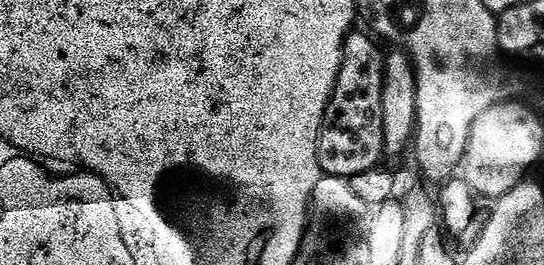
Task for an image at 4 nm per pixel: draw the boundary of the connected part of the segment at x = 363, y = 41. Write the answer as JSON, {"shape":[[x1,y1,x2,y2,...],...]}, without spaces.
{"shape":[[351,32,346,37,346,43,342,46,342,67,338,73,330,102,326,105,326,115,322,117,322,130,318,134,318,163,323,175,328,178,355,178,377,167,381,163,378,161,383,161,384,158,382,144,382,77,386,71,386,59,384,50,377,46,379,43,369,33,366,34]]}

